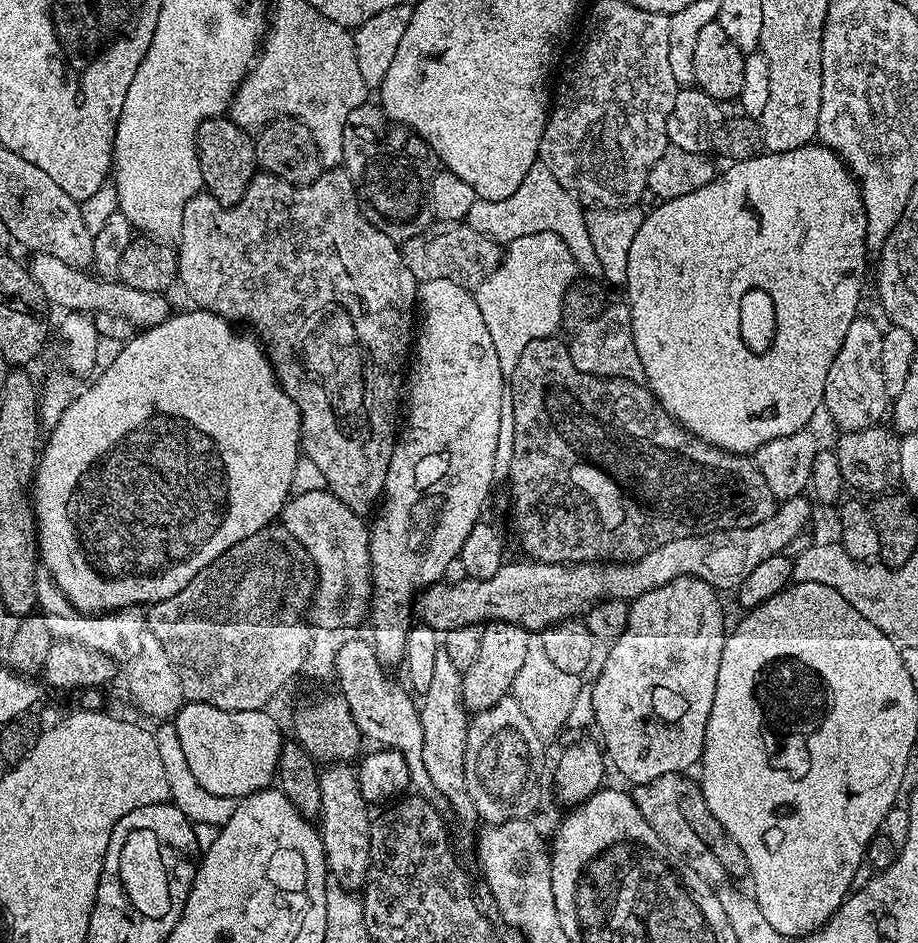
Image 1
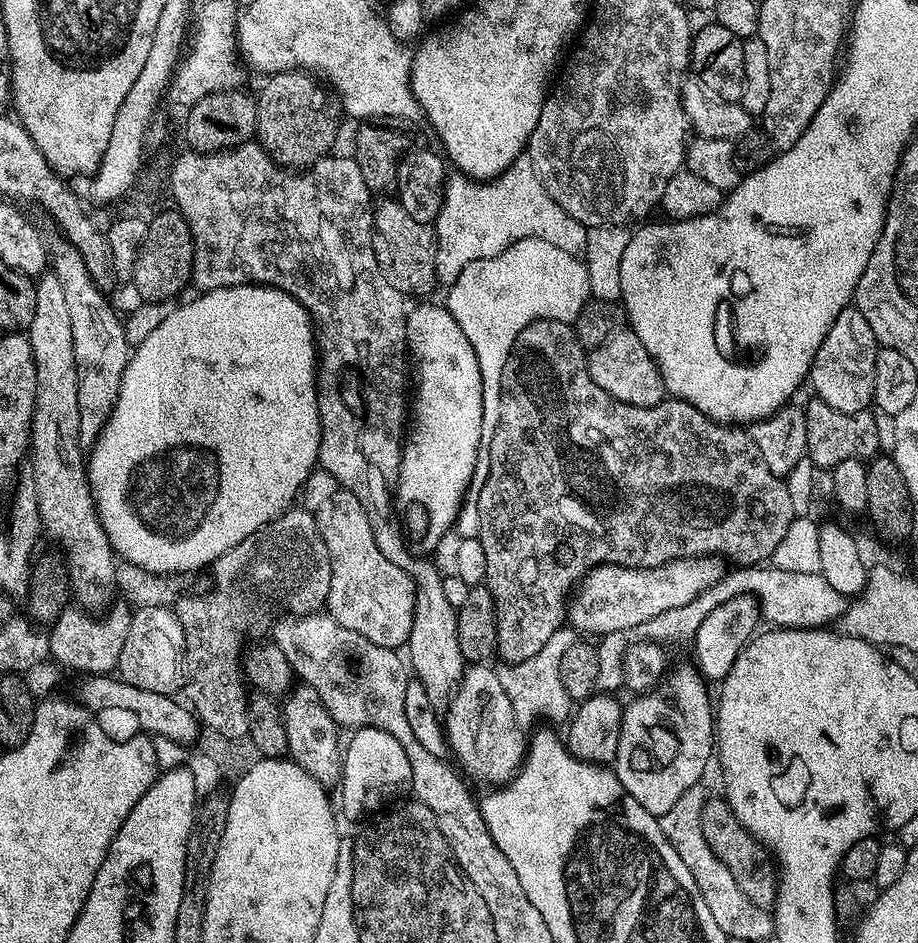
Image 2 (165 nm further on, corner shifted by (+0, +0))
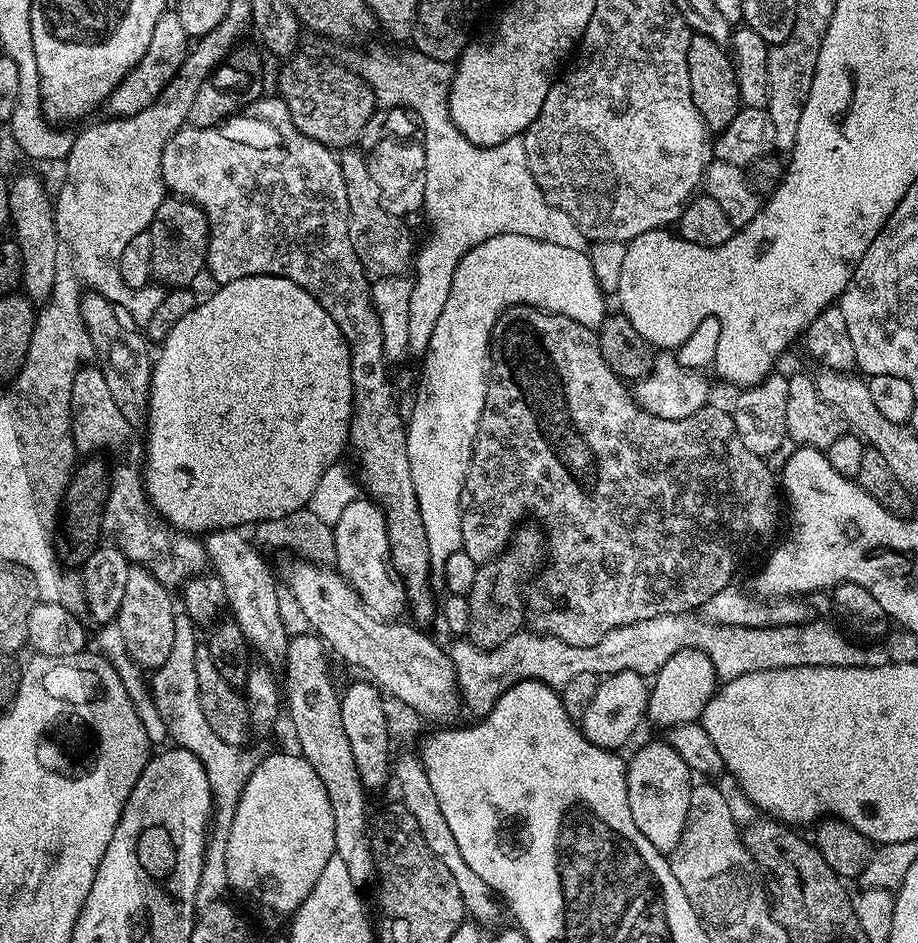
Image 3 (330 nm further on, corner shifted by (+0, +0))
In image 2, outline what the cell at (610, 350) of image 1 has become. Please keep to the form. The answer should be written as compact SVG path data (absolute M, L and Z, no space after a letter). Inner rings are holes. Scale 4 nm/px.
M631 330L615 332L606 342L587 353L590 378L606 390L618 402L626 402L630 406L658 406L666 399L664 379L646 346L642 346L642 338Z

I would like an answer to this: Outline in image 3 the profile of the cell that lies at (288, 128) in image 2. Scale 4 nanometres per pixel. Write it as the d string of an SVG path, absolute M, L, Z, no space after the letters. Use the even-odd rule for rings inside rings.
M296 54L280 72L280 96L288 107L288 116L299 135L325 144L327 148L341 150L355 141L358 134L377 111L376 94L360 77L359 71L335 64L332 60L319 60L316 56Z

